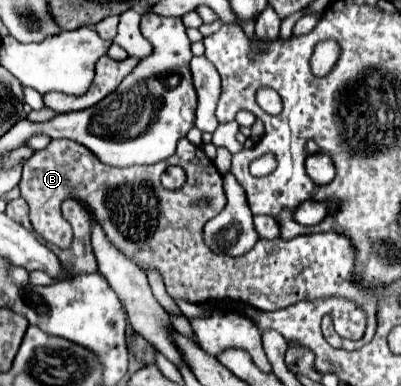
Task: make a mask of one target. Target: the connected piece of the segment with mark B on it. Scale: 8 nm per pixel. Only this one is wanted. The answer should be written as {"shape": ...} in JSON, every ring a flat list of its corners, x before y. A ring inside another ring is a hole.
{"shape":[[186,138,178,142,178,150,174,156,170,156,164,162,158,162,154,166,128,166,128,168,114,168,102,164,86,146,74,142,74,140,52,140,44,150,34,152,34,156,26,162,22,170,22,182,20,182,20,192,22,198,30,206,30,222,34,230,46,240,56,244,62,250,68,250,72,246,72,226,64,220,62,216,62,202,68,198,82,200,84,204,90,206,90,210,96,214,98,224,106,232,106,238,124,254,130,256,138,268,144,272,148,270,158,270,168,294,174,300,184,300,190,304,206,304,206,302,218,302,218,300,234,300,234,302,244,302,250,304,258,310,280,310,288,308,300,300,316,300,316,298,326,298,326,296,342,296,352,302,356,302,366,314,368,314,368,324,366,332,360,340,348,340,340,338,332,326,324,326,324,337,334,348,344,350,358,350,366,342,372,340,374,330,376,330,376,298,368,292,362,292,358,286,350,282,352,276,352,266,354,266,354,248,346,240,346,236,336,234,336,232,322,232,322,234,306,234,298,236,292,240,258,240,258,244,244,256,240,258,230,258,230,256,216,256,202,240,202,226,218,216,222,208,226,206,226,194,222,188,222,176,218,168,212,164,212,160,204,154,202,148,190,144],[176,162,176,166,186,170,186,184,180,190,164,190,160,186,160,176,162,172],[198,198,210,198,210,204,206,208,192,208,192,202]]}

